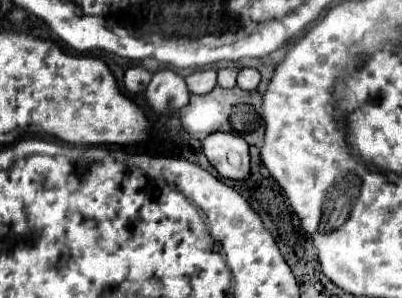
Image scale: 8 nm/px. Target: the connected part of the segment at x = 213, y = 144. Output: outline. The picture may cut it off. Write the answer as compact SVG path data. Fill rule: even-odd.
M211 133L203 139L203 153L227 179L245 179L249 175L249 145L239 135Z

